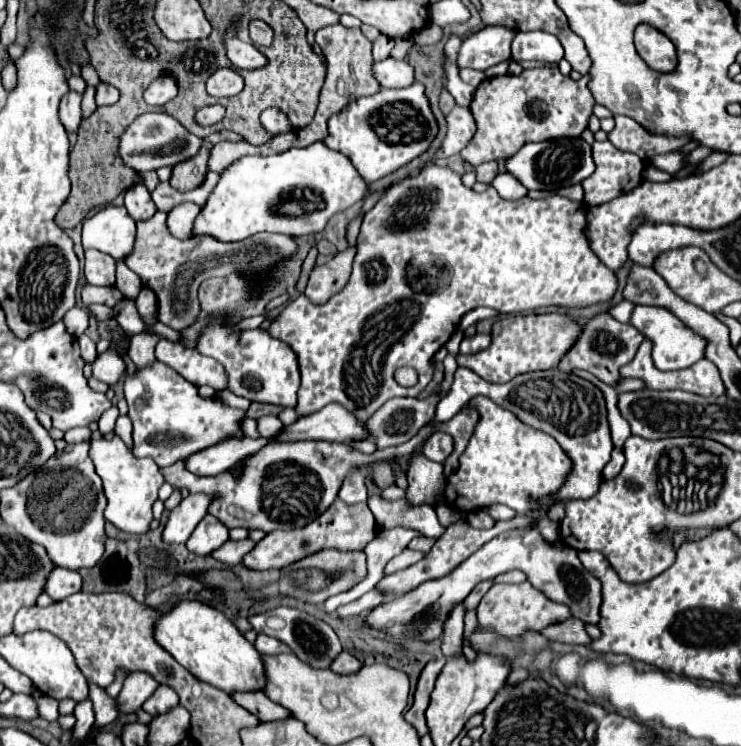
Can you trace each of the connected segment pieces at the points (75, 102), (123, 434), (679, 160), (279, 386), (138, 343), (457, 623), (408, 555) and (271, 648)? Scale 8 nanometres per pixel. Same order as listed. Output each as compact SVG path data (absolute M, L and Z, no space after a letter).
M73 89L65 93L59 107L59 119L69 133L77 133L79 123L81 123L81 93Z
M121 415L119 419L117 419L117 425L115 425L115 433L123 439L123 443L127 445L127 447L131 447L133 443L131 443L131 431L133 431L133 427L131 427L131 421L129 421L129 417L127 415Z
M675 151L675 153L667 153L667 155L657 155L655 159L651 159L651 165L655 165L657 169L663 169L663 171L675 175L677 171L683 169L683 165L685 165L685 155L677 153L677 151Z
M213 319L199 333L195 349L201 355L213 357L225 367L229 375L229 389L235 391L235 395L241 395L259 403L281 405L281 407L297 405L297 391L301 385L297 355L287 343L273 339L267 329L235 331L233 325L217 323L217 319Z
M147 333L133 335L131 345L129 345L129 357L131 357L131 361L135 365L141 365L141 367L145 367L147 363L153 363L151 361L151 353L153 353L157 341L159 341L157 335L147 335Z
M463 603L455 609L451 609L447 621L445 621L445 629L443 629L443 645L441 651L445 657L453 657L453 655L461 655L461 643L463 643L463 617L465 617L465 607Z
M405 549L403 553L399 553L397 557L393 557L393 559L387 563L383 575L391 575L391 573L395 573L395 571L407 569L407 567L411 567L413 563L417 563L417 561L421 561L421 559L423 559L423 553L419 553L419 551L411 551L411 549Z
M259 633L257 641L255 641L255 649L263 655L277 655L277 653L289 653L291 649L287 645L283 645L279 639L273 639L273 637L267 637L263 633Z

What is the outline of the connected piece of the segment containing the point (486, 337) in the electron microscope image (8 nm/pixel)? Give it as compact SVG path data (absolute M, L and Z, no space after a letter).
M475 333L471 337L465 337L460 343L460 353L477 353L486 349L491 343L490 334Z

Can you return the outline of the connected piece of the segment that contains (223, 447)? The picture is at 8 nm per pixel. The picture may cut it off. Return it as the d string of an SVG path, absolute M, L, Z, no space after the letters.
M243 437L239 439L227 439L227 443L219 443L215 447L209 447L207 451L199 451L185 459L185 467L201 477L215 477L219 473L225 473L233 463L241 461L243 457L249 457L257 453L263 445L267 445L269 439L251 439Z

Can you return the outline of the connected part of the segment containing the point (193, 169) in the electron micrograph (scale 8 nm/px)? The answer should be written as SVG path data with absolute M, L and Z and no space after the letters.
M219 131L219 133L211 133L209 137L203 139L201 149L197 151L195 157L185 159L181 163L177 163L175 167L171 167L171 179L169 183L179 189L179 191L189 191L191 187L197 187L203 181L203 175L207 173L207 159L209 159L209 151L215 143L219 141L242 141L243 138L229 131Z

